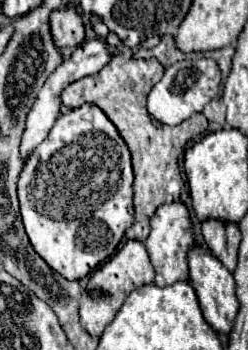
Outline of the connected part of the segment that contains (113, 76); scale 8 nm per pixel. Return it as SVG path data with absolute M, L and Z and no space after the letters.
M121 54L113 56L113 60L95 76L81 78L73 84L69 84L61 92L61 102L67 108L79 108L85 102L91 102L99 106L107 118L115 124L119 130L121 138L125 140L131 158L133 158L133 172L135 172L135 222L125 230L125 238L129 240L145 240L149 236L149 220L155 214L155 210L163 204L171 204L179 200L185 182L179 172L179 156L183 154L183 148L189 140L195 140L197 136L203 136L207 132L207 118L203 114L195 114L187 118L185 122L177 126L165 126L157 124L147 108L145 100L151 88L161 80L163 76L163 66L159 60L149 58L149 60L135 60L135 58L125 58Z

